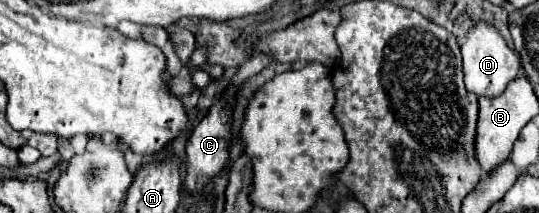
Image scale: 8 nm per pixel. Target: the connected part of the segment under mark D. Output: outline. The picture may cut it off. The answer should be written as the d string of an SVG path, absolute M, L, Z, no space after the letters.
M488 21L474 23L474 27L466 33L466 41L460 45L460 49L462 49L462 61L464 61L466 89L476 95L496 97L518 75L518 69L520 69L518 55L506 45L502 35Z

